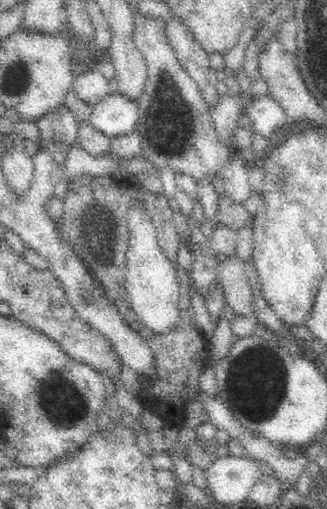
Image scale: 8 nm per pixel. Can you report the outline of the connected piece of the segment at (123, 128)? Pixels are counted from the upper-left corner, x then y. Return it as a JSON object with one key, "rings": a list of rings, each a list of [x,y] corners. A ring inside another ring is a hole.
{"rings":[[[120,91],[110,92],[92,106],[90,124],[108,138],[128,136],[137,131],[139,101]]]}

